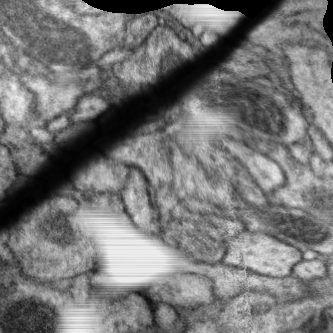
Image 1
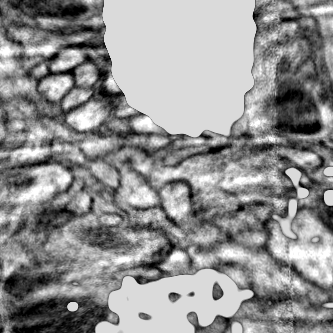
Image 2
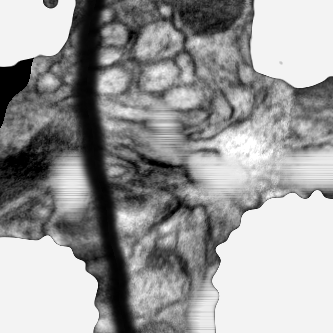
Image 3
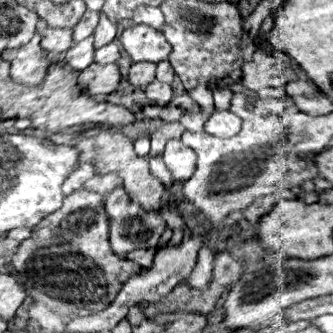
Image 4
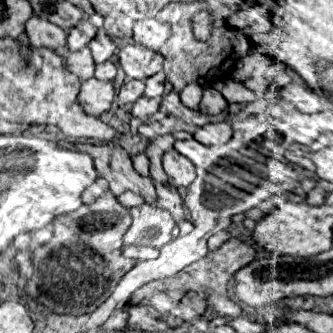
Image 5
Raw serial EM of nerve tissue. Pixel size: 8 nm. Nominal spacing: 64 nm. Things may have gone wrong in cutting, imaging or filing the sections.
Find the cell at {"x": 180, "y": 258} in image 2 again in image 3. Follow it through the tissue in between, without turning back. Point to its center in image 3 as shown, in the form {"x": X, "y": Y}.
{"x": 177, "y": 218}

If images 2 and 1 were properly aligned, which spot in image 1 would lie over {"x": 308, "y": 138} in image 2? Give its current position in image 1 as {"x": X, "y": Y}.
{"x": 270, "y": 139}

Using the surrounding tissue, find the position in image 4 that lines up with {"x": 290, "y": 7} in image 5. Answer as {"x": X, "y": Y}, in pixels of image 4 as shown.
{"x": 287, "y": 2}

